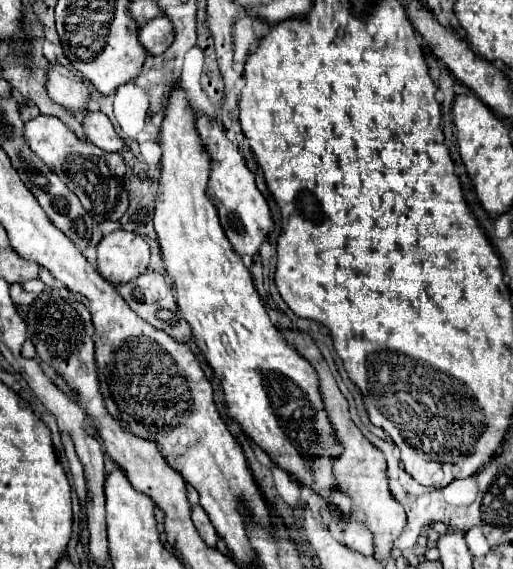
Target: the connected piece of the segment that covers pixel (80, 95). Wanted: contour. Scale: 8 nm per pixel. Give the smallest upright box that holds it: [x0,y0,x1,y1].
[48,64,90,115]

